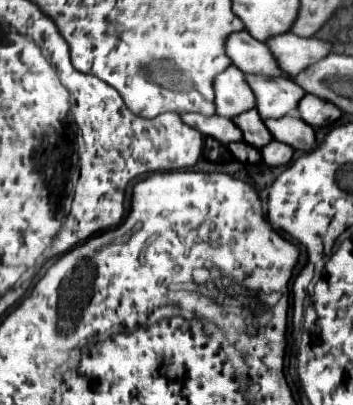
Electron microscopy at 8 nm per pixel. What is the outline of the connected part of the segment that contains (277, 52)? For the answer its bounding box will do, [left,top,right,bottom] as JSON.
[267,33,333,75]

